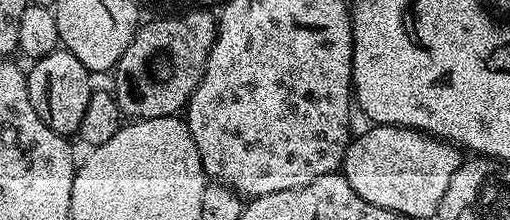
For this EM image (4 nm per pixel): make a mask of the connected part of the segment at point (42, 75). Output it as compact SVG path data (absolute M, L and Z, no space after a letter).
M58 49L47 53L47 57L36 60L28 68L29 96L31 105L35 105L35 113L55 133L66 137L77 135L79 125L83 121L83 113L87 109L87 101L91 101L95 84L91 80L91 72L85 68L83 61L71 52Z

